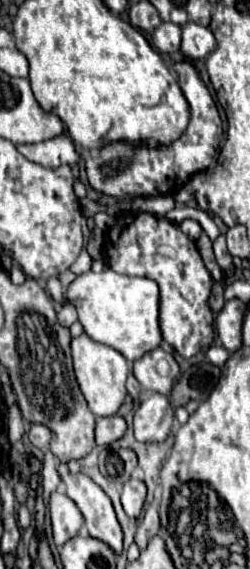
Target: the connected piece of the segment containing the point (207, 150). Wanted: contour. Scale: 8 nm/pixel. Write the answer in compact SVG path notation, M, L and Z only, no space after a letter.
M188 59L176 61L172 65L172 71L178 75L180 89L190 105L188 127L176 141L164 147L150 147L148 143L116 141L116 143L104 145L98 151L98 155L86 157L86 179L94 191L104 193L108 197L116 197L116 199L174 195L190 181L192 175L204 171L214 161L220 147L222 133L224 133L216 103L208 87L204 85L200 71Z

